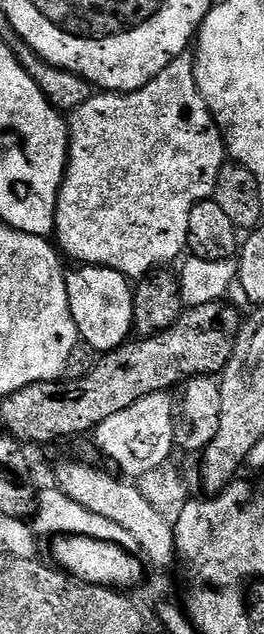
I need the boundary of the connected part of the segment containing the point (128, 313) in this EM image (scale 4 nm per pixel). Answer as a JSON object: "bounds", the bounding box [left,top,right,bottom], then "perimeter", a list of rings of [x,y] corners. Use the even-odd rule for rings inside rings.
{"bounds":[66,265,134,352],"perimeter":[[[78,265],[68,271],[66,292],[70,308],[80,334],[80,341],[96,352],[117,350],[130,341],[134,333],[134,287],[130,279],[109,266]]]}

